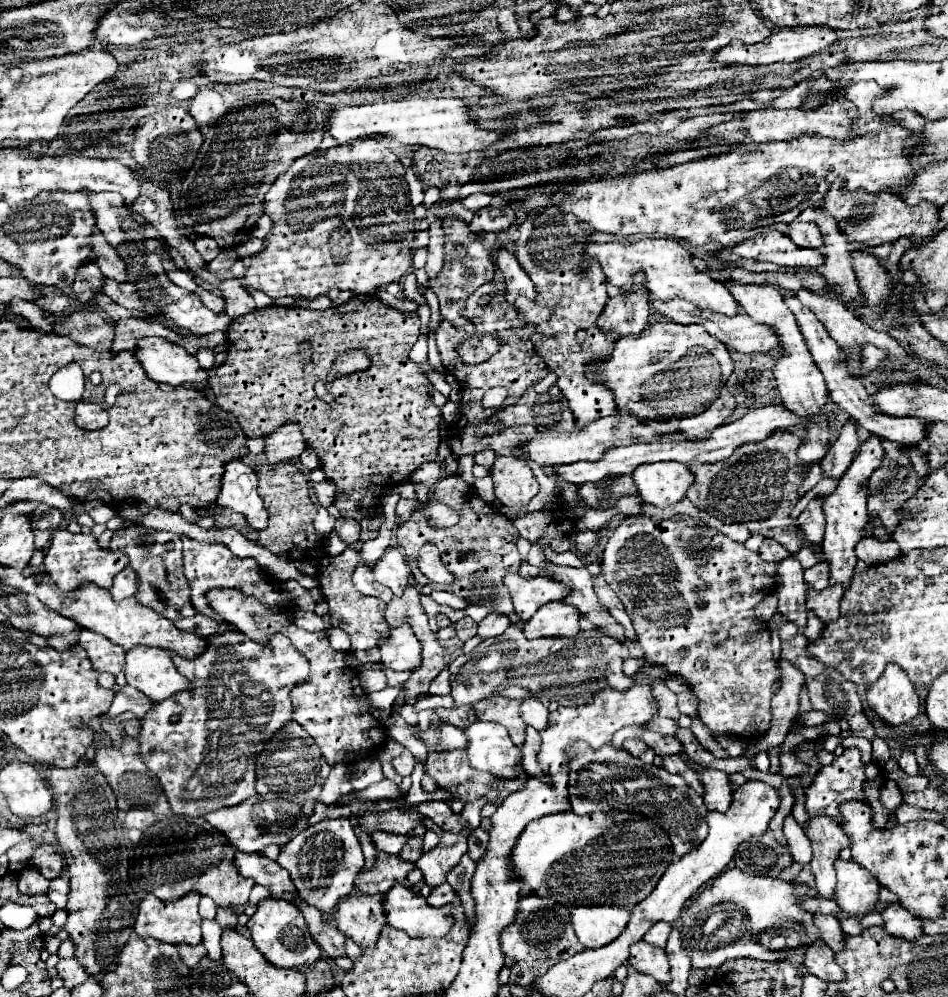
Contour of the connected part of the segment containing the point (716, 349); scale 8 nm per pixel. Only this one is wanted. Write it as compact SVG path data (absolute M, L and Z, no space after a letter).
M653 323L639 335L627 335L615 341L613 355L607 359L591 361L585 369L587 379L593 383L601 383L615 393L617 409L629 407L629 403L637 403L641 399L641 383L649 379L649 375L657 375L657 371L665 371L665 363L677 363L677 359L685 359L693 347L701 347L701 351L709 351L713 359L717 359L717 383L727 383L733 373L733 359L729 357L727 347L713 339L701 325L681 325L681 323Z

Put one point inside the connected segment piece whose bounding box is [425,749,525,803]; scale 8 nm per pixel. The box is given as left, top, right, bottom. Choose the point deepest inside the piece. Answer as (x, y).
(465, 784)

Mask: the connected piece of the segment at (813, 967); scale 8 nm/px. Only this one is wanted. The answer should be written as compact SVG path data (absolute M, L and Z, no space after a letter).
M821 939L805 949L805 961L803 961L803 965L807 967L809 973L817 975L823 981L841 981L843 975L845 975L843 969L835 963L833 951Z

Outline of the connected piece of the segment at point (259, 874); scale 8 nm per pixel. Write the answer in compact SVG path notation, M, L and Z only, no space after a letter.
M237 851L235 867L243 877L251 877L257 885L267 887L271 891L271 897L283 897L285 901L293 901L293 881L289 873L277 865L277 861L271 861L261 853L245 855Z

